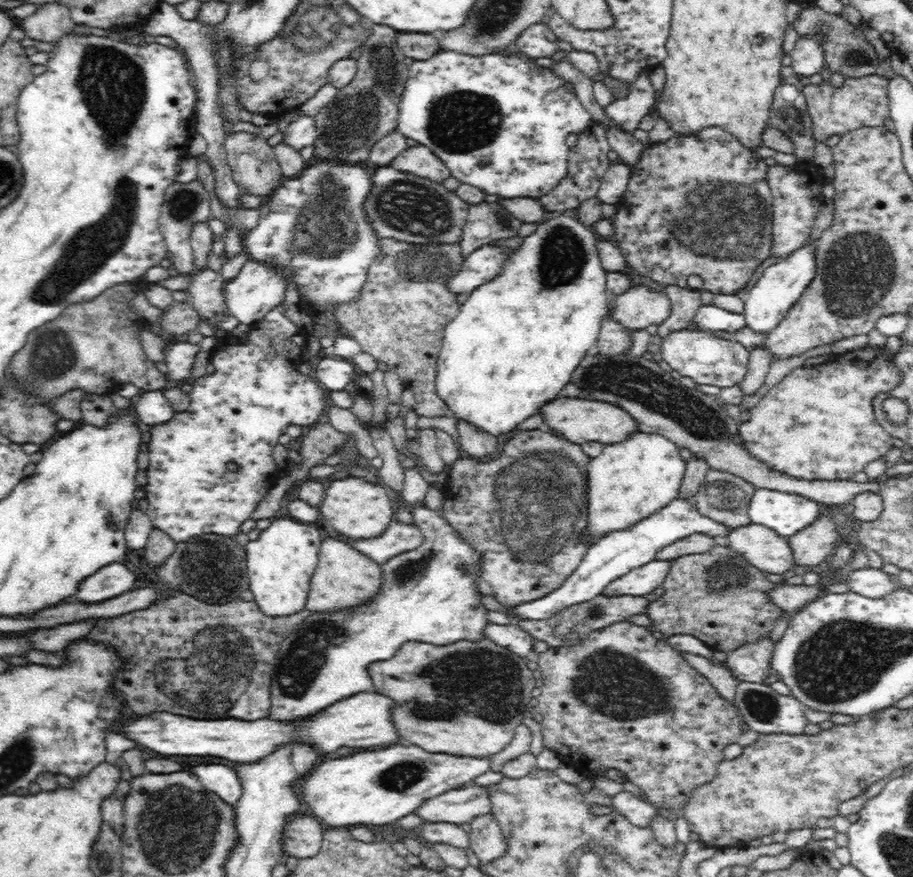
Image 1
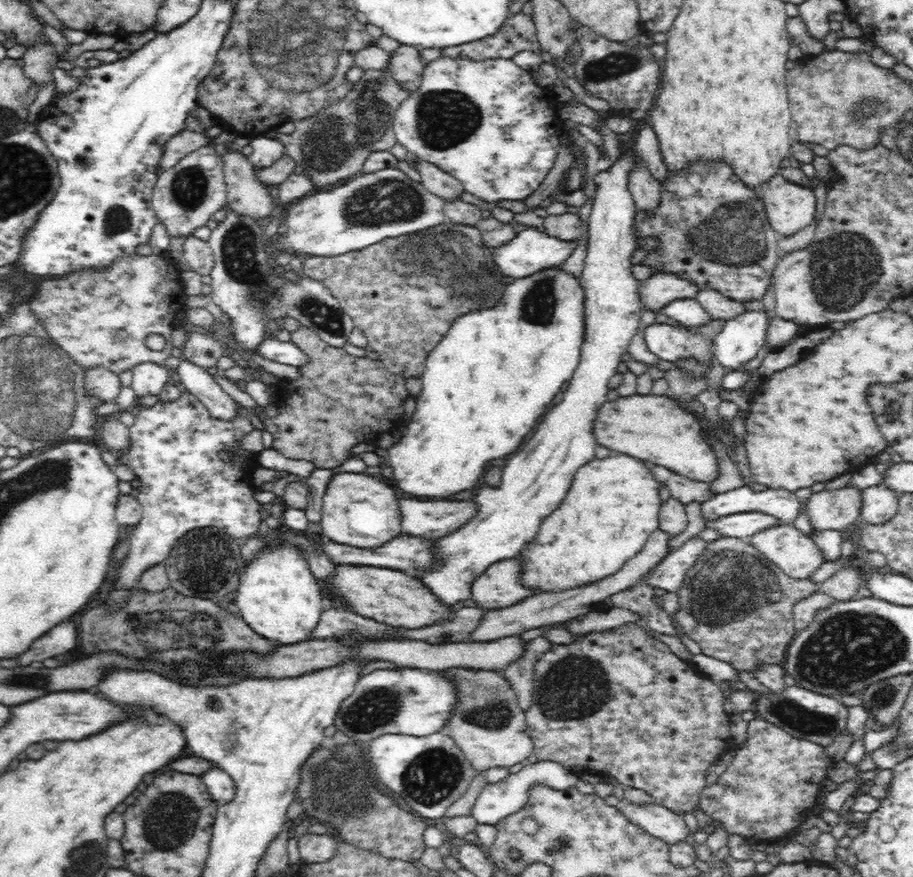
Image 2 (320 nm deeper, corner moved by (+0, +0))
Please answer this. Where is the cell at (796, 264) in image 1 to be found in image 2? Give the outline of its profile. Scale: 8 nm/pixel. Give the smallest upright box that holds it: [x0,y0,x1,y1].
[712,312,768,371]

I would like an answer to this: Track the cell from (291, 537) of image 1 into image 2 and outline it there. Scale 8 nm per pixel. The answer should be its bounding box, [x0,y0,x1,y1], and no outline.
[235,538,326,645]

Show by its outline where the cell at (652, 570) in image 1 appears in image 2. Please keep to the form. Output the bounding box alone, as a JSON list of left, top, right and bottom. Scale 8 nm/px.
[645,534,710,593]

